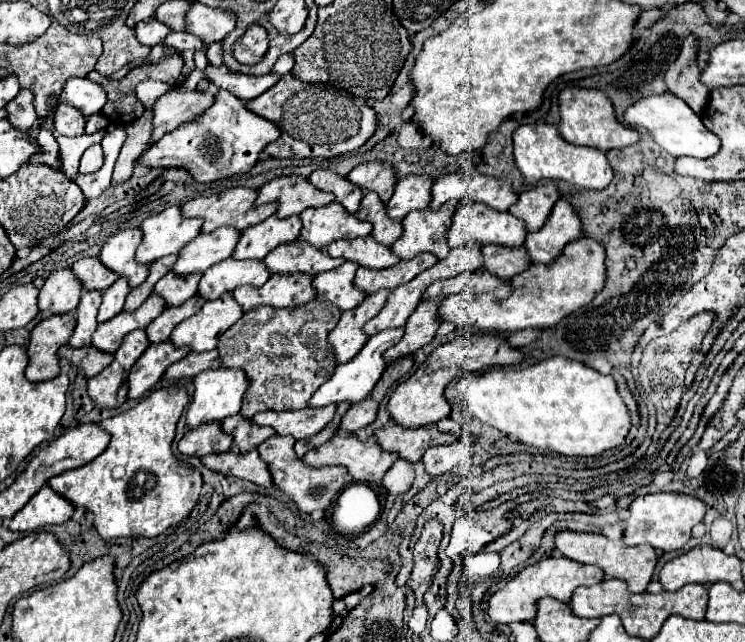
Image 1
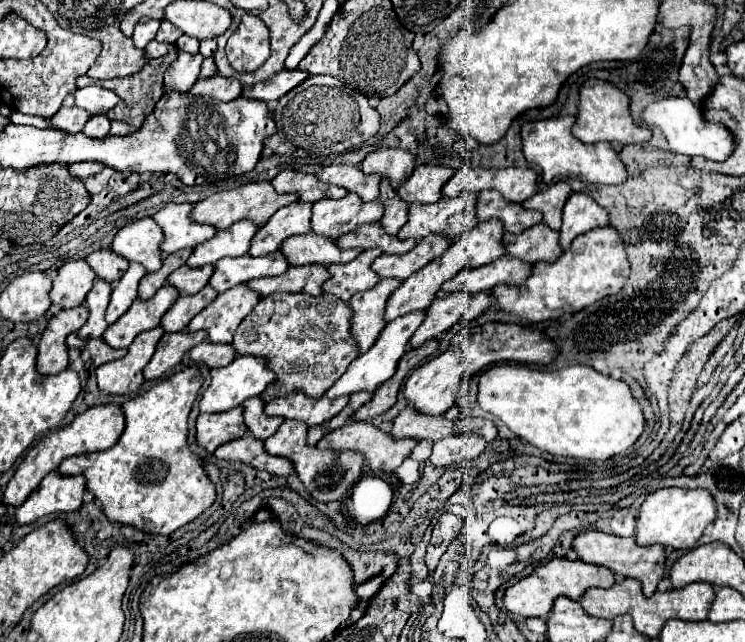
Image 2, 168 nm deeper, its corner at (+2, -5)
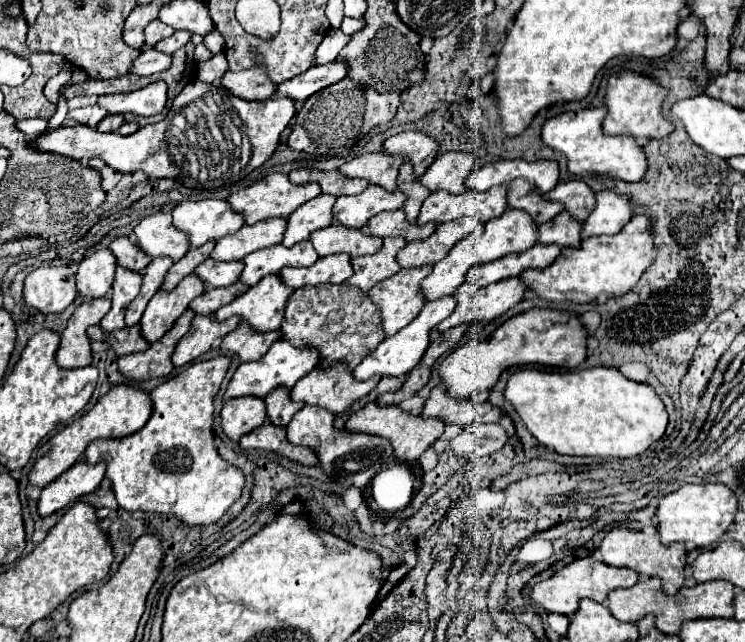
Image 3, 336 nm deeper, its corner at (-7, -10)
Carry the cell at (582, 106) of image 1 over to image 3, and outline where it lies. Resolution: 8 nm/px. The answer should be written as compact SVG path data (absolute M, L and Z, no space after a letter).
M618 71L608 81L606 91L606 107L608 115L604 119L604 133L606 135L634 135L662 139L674 131L674 125L662 115L662 103L666 99L666 89L656 85L650 77L636 73L636 71Z

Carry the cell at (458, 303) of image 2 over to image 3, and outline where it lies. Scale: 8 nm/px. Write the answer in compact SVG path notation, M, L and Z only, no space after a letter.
M504 279L490 287L474 287L472 283L462 283L454 297L458 305L454 313L438 323L436 331L446 331L466 321L492 321L506 313L510 307L524 299L526 287L518 279Z

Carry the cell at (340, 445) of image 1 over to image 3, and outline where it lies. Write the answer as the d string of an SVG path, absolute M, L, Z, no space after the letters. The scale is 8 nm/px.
M376 401L354 411L350 415L350 419L346 421L346 429L348 431L364 431L364 433L372 433L372 435L380 435L380 437L390 439L392 447L394 447L394 455L402 463L416 461L444 433L444 425L440 419L426 419L422 415L412 415L412 413L400 409L400 405L380 407Z

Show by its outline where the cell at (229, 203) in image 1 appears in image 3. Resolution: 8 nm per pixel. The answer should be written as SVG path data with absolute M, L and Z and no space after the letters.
M270 173L264 179L256 181L254 185L250 185L250 187L238 191L238 193L232 193L228 197L228 201L230 201L232 209L236 213L242 213L246 217L246 223L252 225L252 223L258 223L258 221L264 221L264 219L270 219L270 217L288 217L294 209L298 209L298 205L304 205L306 201L314 199L320 193L322 191L320 191L318 183L292 185L286 173Z

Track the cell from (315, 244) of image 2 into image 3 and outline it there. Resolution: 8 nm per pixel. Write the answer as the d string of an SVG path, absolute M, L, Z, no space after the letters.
M332 223L324 229L314 231L310 241L320 257L334 253L348 253L350 257L374 255L382 247L382 239L366 235L362 229L342 227L340 223Z

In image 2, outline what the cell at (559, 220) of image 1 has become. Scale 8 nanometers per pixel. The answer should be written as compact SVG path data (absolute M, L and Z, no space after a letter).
M573 192L563 208L563 224L559 230L559 246L561 250L569 250L573 238L585 234L593 228L607 226L609 218L607 212L593 202L587 194Z

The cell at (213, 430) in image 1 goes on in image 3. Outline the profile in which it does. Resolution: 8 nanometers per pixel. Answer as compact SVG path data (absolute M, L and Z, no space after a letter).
M228 399L224 403L224 407L222 407L222 429L232 441L238 441L244 433L254 431L256 427L264 425L266 421L268 419L266 419L266 403L264 403L264 399Z

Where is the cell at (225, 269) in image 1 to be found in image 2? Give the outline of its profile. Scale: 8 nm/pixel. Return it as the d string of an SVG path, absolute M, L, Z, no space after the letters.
M277 250L269 256L253 258L249 254L239 258L221 258L215 264L213 276L209 280L209 286L215 292L225 292L237 284L245 284L253 278L273 278L283 274L289 268L283 254Z

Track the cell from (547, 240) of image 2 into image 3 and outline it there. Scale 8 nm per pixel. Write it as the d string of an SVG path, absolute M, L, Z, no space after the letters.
M566 211L558 213L550 223L544 223L538 227L540 243L558 243L562 247L580 247L582 223L576 219L570 219Z

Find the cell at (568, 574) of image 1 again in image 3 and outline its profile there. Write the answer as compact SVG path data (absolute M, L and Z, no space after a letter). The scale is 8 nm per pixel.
M588 555L588 557L580 557L576 561L572 561L570 565L562 567L558 573L554 573L550 579L540 581L538 585L534 585L532 591L532 599L536 603L540 603L548 613L562 613L562 615L572 615L578 609L580 599L588 597L594 599L598 603L604 603L608 593L612 589L618 587L632 587L636 585L636 581L640 579L640 575L634 569L626 569L626 567L610 567L604 561L598 561L596 557Z

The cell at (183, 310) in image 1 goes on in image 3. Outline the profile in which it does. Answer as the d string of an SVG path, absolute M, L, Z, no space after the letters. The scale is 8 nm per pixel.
M234 283L234 285L228 285L228 287L220 287L220 289L208 289L190 303L190 309L198 311L196 315L212 315L222 305L234 301L238 295L246 293L248 289L250 287L246 287L246 283Z

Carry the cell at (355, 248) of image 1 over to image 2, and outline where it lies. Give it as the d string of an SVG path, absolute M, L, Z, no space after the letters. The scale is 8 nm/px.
M377 222L369 224L369 226L361 226L345 236L341 236L337 240L337 246L341 246L341 250L351 250L351 248L361 248L361 250L371 250L371 248L379 248L381 254L405 254L409 252L417 242L413 238L401 242L395 236L389 236Z

